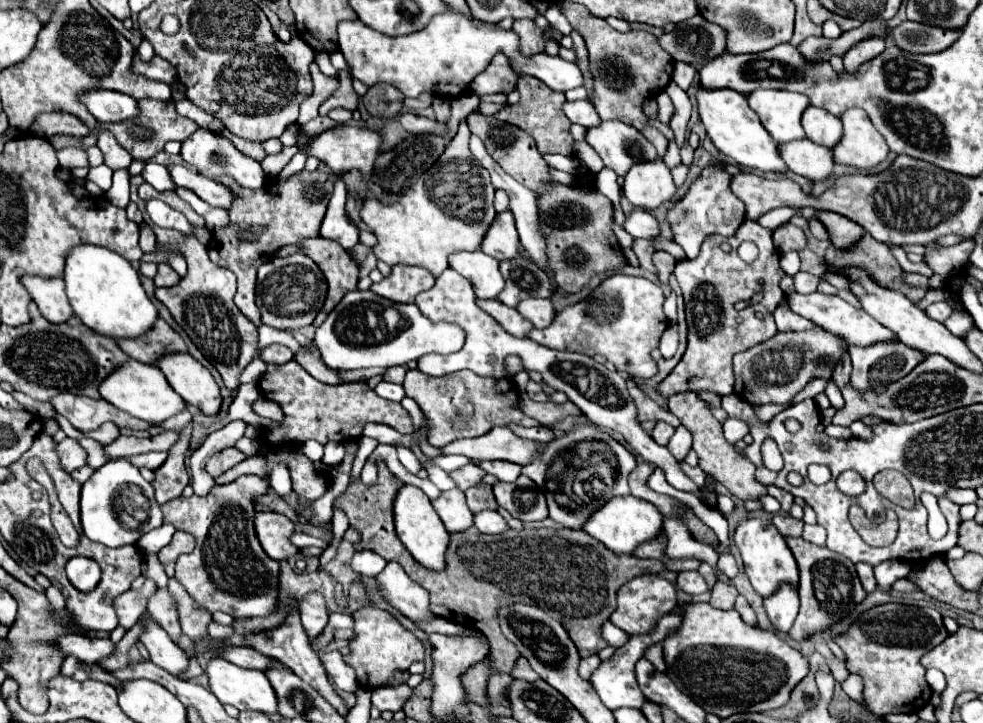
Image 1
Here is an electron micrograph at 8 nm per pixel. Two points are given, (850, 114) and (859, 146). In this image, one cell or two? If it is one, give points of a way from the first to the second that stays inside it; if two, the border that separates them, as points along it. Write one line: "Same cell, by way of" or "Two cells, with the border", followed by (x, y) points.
Same cell, by way of (851, 130)

